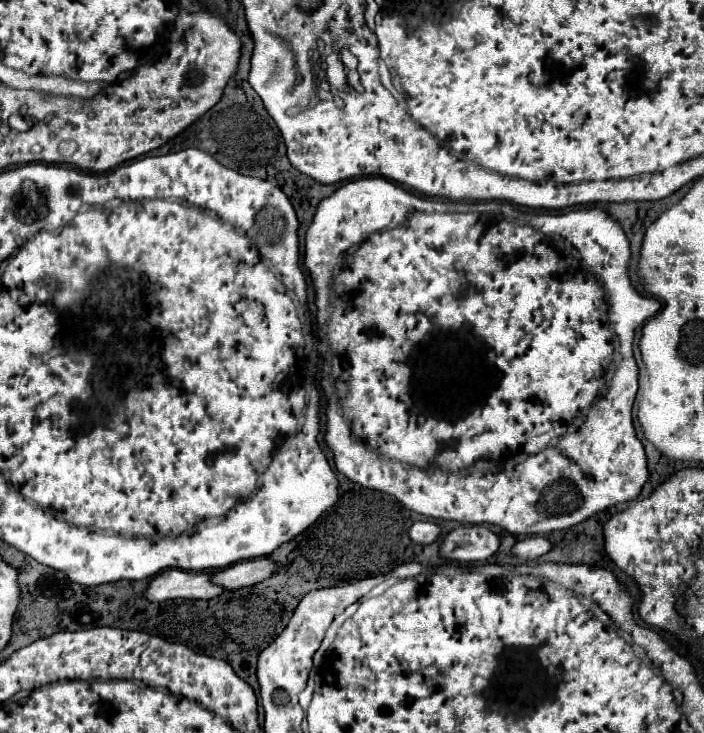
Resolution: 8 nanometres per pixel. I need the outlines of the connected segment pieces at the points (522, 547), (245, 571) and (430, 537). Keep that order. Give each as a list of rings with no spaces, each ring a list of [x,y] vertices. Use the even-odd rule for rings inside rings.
[[[534,535],[534,537],[524,537],[524,539],[520,539],[520,541],[512,547],[512,553],[518,555],[520,559],[524,559],[524,561],[532,561],[532,559],[538,559],[538,557],[546,555],[550,549],[552,549],[552,543],[550,543],[546,537]]]
[[[264,557],[264,559],[242,561],[228,569],[216,571],[212,581],[226,589],[240,589],[268,579],[268,575],[272,575],[274,571],[280,571],[280,567],[276,567],[276,561],[272,561],[270,557]]]
[[[416,521],[408,535],[414,543],[420,543],[420,545],[428,545],[428,543],[434,543],[438,537],[440,537],[440,525],[436,525],[434,521]]]

